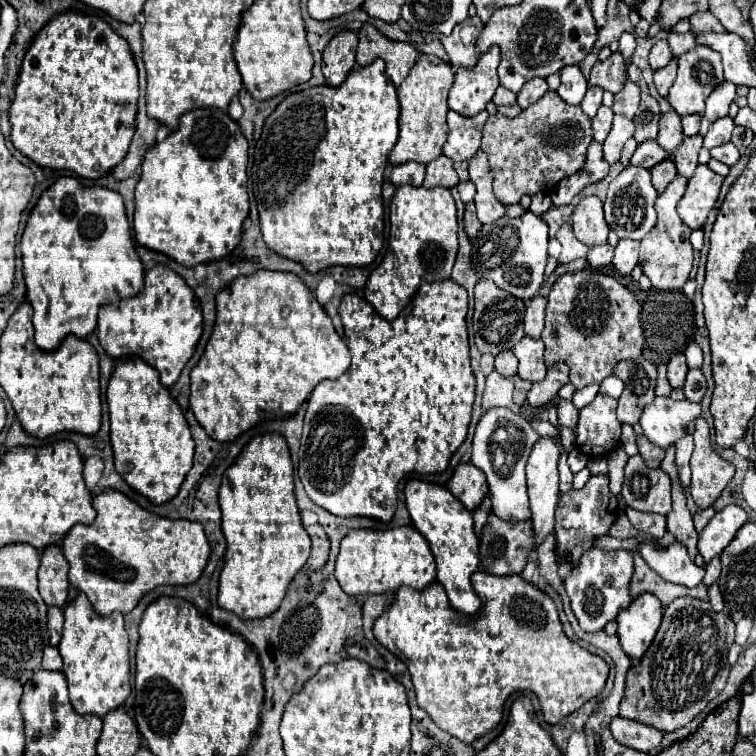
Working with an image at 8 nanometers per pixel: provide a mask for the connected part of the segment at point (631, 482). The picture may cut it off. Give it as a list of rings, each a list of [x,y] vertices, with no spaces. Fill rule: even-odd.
[[[637,454],[625,466],[621,496],[625,504],[639,512],[669,514],[671,508],[671,478],[663,470],[651,470]]]

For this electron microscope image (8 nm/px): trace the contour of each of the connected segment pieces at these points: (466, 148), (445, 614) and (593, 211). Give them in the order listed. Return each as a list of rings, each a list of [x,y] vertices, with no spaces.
[[[449,110],[447,124],[449,124],[449,136],[443,146],[443,154],[455,162],[469,162],[481,144],[481,128],[485,120],[489,118],[487,110],[479,112],[477,116],[459,116],[457,112]]]
[[[479,570],[479,586],[485,586],[485,606],[473,616],[453,610],[439,582],[431,582],[423,590],[401,586],[395,592],[393,604],[373,626],[375,638],[409,668],[419,708],[423,708],[441,730],[469,744],[499,724],[503,702],[512,693],[525,690],[539,696],[545,720],[555,724],[603,690],[609,676],[607,662],[565,636],[557,608],[545,592],[517,574],[493,576],[483,570]]]
[[[597,196],[581,198],[581,202],[575,206],[571,216],[573,232],[579,242],[593,248],[597,244],[607,242],[609,226],[603,218],[603,202]]]

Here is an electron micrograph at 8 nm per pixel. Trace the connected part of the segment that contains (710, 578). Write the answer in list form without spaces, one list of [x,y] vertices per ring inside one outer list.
[[[713,558],[707,566],[705,566],[705,578],[703,578],[703,584],[705,586],[711,586],[717,578],[719,578],[719,574],[721,574],[721,560],[719,558]]]

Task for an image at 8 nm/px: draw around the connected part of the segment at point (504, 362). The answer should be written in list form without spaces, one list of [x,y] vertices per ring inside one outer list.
[[[505,350],[505,352],[499,352],[495,356],[495,370],[501,374],[501,376],[507,376],[507,378],[513,378],[517,374],[517,358],[511,350]]]

